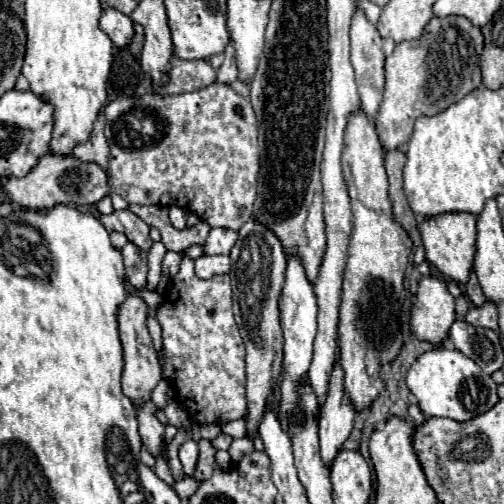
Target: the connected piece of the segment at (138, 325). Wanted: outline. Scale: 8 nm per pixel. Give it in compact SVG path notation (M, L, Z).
M128 296L128 300L124 300L124 304L120 306L120 314L118 314L118 330L120 330L122 348L124 348L122 392L134 402L134 406L146 404L152 390L162 380L162 366L146 328L146 316L148 316L148 306L140 296Z

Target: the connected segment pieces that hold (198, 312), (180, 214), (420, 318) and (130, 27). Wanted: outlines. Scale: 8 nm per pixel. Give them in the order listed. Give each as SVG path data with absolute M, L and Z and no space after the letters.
M182 256L180 270L172 278L172 288L166 294L166 300L156 310L156 320L162 326L162 364L164 376L172 384L176 398L192 416L196 424L218 424L240 420L246 414L246 370L244 370L244 344L236 328L232 314L232 286L228 274L202 280L194 274L194 260Z
M170 206L168 216L170 216L170 222L172 222L174 228L178 228L178 230L186 228L186 210L184 210L184 208L180 208L180 206Z
M422 276L410 322L416 338L438 344L448 336L452 320L456 320L454 296L448 292L446 282L434 276Z
M106 8L102 12L100 18L100 28L110 36L110 40L118 46L124 48L130 44L132 36L134 36L134 24L130 20L130 16L114 10L114 8Z

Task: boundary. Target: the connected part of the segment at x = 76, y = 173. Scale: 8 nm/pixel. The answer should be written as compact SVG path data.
M46 154L40 158L36 168L24 178L8 178L4 182L4 192L10 194L12 202L22 208L48 210L54 204L72 204L72 206L94 206L104 196L110 194L108 172L96 162L82 162L74 154Z

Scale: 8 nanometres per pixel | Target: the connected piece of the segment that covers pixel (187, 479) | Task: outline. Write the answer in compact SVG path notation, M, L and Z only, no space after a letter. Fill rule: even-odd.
M185 475L184 478L180 478L176 484L174 484L174 490L180 498L190 498L196 490L198 490L198 480L192 478L192 476Z

